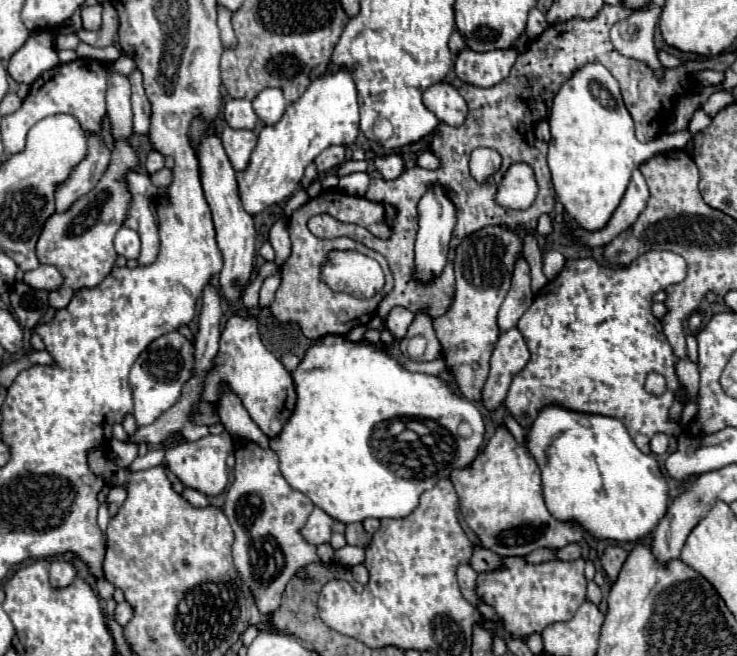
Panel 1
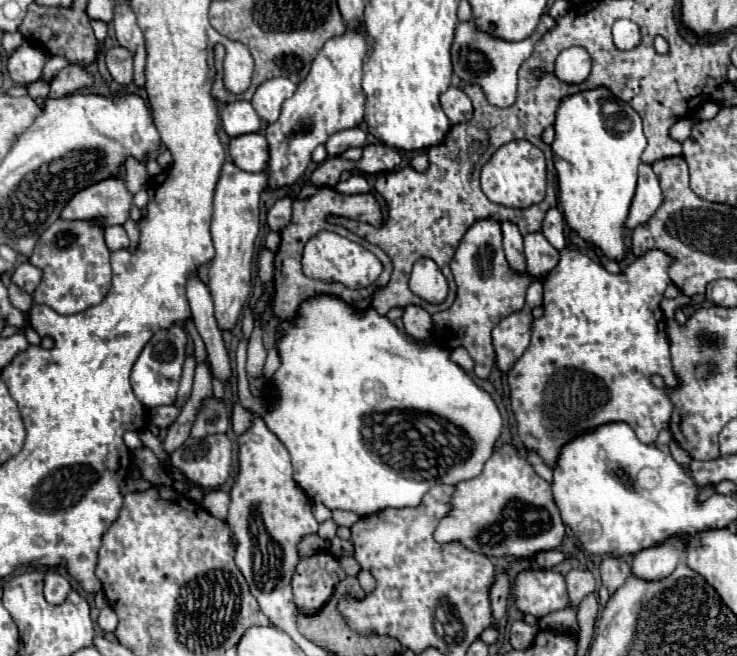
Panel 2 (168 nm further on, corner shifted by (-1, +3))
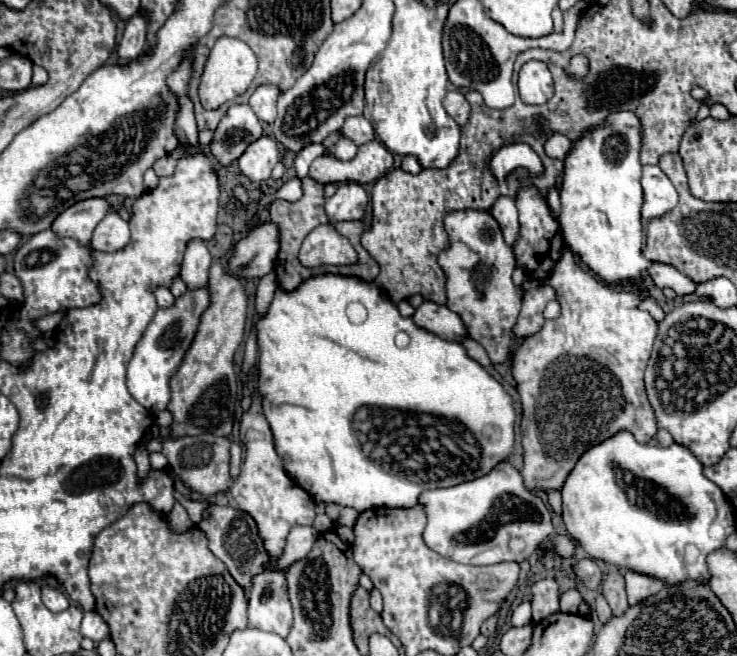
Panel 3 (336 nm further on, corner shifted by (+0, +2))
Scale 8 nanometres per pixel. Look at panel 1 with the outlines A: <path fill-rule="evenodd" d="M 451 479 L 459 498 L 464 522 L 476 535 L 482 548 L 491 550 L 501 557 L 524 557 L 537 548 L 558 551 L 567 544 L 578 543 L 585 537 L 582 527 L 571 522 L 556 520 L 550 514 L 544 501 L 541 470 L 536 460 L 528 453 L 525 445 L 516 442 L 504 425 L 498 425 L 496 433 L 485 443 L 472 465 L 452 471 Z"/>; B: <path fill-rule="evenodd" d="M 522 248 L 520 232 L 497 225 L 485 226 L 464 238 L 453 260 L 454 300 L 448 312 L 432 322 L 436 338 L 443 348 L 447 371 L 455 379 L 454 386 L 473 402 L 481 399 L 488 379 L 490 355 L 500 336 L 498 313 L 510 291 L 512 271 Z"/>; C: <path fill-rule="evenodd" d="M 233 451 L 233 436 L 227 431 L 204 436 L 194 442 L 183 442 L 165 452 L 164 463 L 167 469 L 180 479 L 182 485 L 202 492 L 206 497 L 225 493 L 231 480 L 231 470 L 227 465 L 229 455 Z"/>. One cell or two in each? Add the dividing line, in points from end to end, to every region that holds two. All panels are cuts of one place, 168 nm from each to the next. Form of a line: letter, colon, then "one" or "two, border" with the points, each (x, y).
A: one
B: one
C: one

